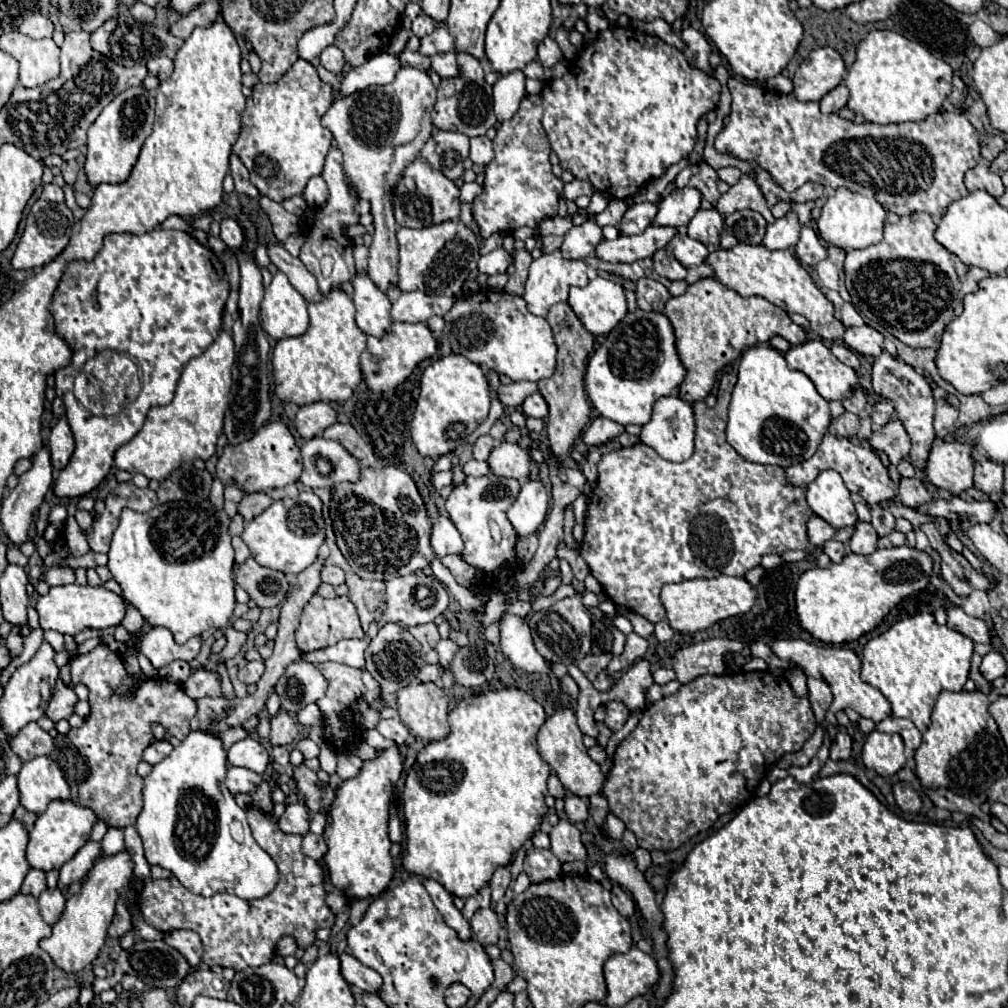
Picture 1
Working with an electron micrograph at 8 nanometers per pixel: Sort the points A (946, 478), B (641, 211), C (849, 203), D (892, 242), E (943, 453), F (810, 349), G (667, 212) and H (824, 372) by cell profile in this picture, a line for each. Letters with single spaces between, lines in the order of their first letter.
A E
B
C
D
F H
G

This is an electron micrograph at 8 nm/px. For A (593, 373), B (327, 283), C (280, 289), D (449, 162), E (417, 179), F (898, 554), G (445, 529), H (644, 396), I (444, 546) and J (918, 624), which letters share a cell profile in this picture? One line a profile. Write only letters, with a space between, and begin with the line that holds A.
A H
B
C
D
E
F
G I
J

